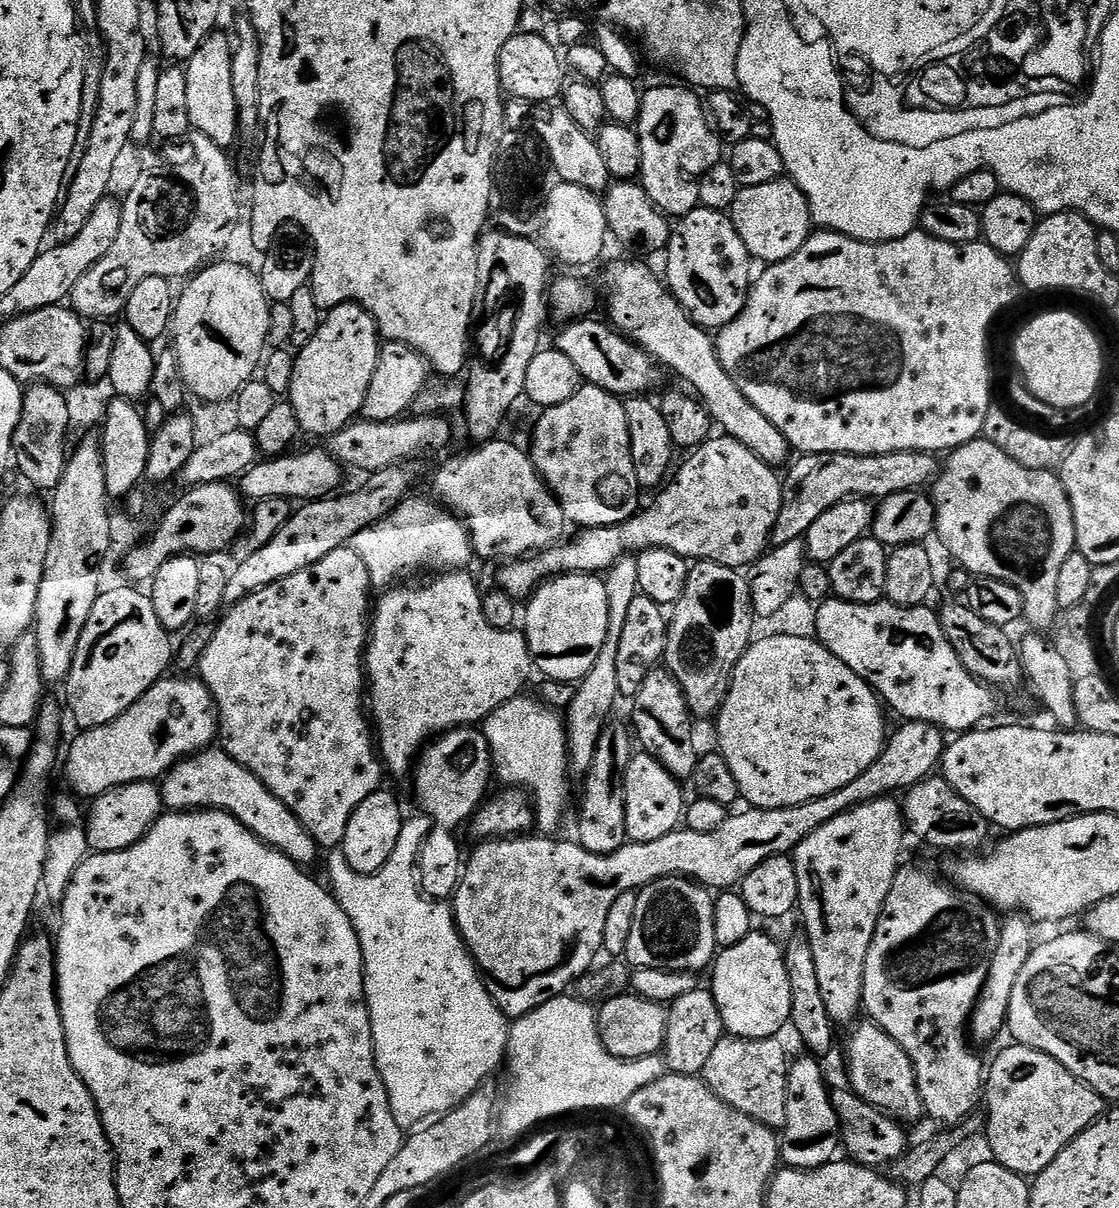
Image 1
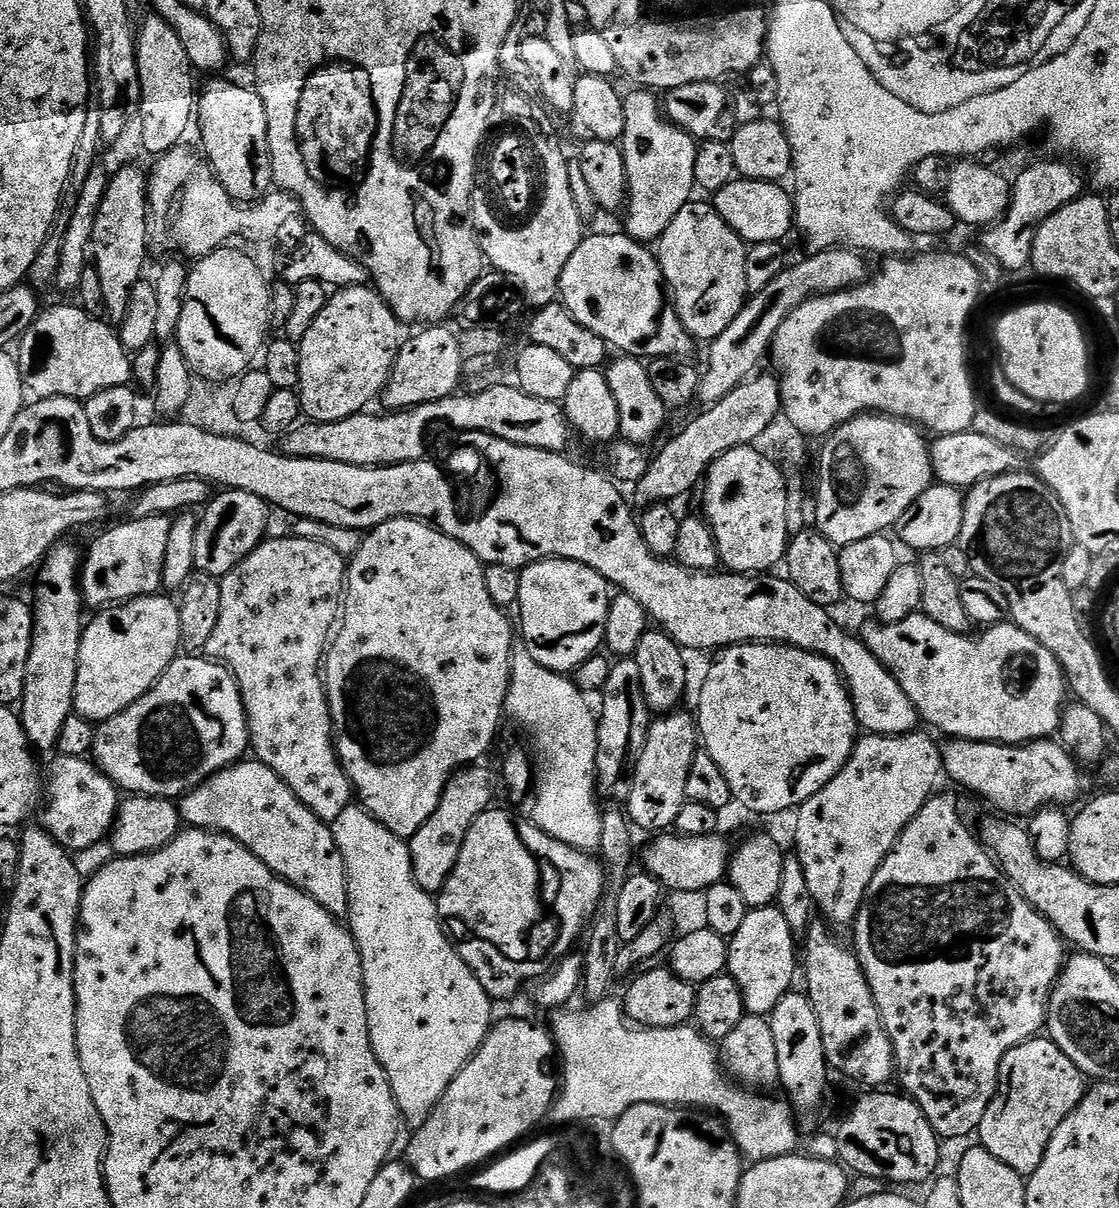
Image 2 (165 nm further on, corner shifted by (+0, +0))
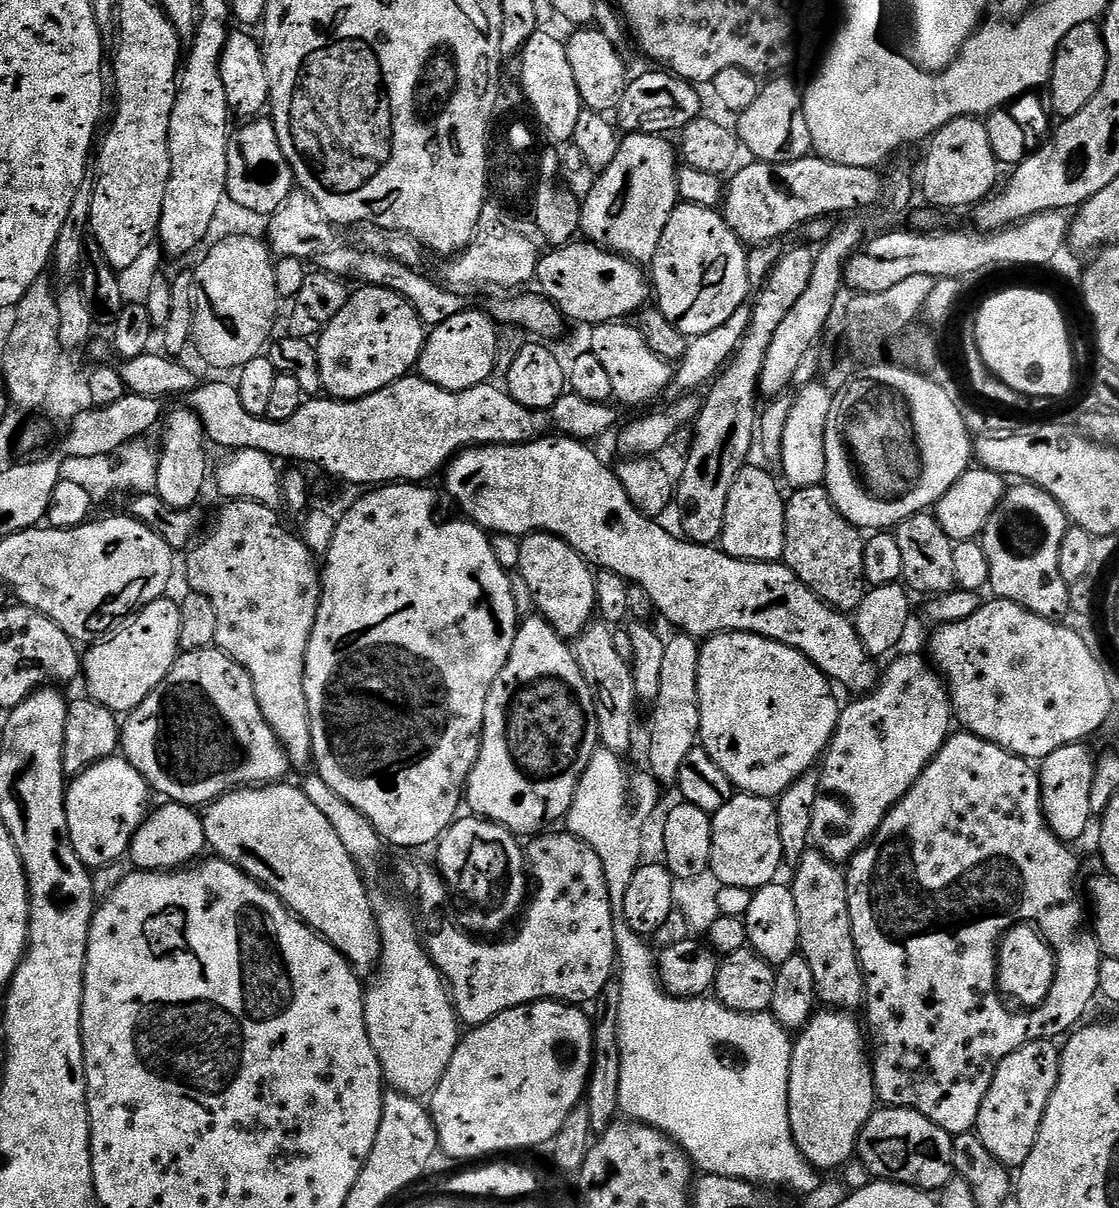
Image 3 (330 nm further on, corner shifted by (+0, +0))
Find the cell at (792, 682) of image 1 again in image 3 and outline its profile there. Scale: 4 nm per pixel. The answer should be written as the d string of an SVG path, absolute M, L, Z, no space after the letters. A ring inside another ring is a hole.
M720 632L717 636L707 637L700 645L700 657L698 658L698 702L700 703L700 739L699 743L708 751L710 758L722 766L722 774L730 778L733 789L749 796L767 796L778 798L795 780L813 771L812 768L821 763L822 757L828 751L828 744L836 732L842 711L841 701L836 701L832 693L833 685L827 676L818 670L802 653L786 646L777 640L771 640L765 636L759 636L753 632Z

